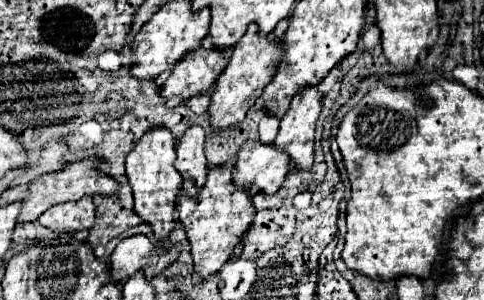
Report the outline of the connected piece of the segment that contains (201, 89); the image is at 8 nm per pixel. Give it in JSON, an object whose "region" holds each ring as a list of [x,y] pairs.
{"region":[[[203,46],[183,58],[167,78],[165,86],[161,88],[161,98],[171,100],[179,98],[181,102],[207,94],[219,74],[227,66],[227,54],[215,48],[205,50]]]}

